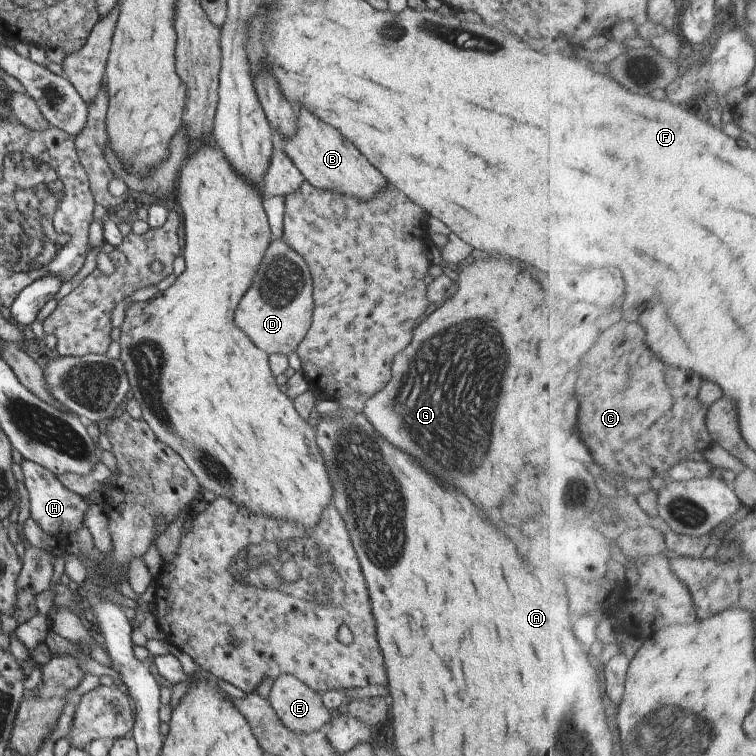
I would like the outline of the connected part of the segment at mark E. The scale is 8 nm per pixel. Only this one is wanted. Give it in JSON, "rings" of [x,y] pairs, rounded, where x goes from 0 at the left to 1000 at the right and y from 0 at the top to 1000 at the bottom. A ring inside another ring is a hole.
{"rings":[[[369,892],[356,913],[354,931],[373,960],[390,970],[410,971],[438,955],[425,919],[385,892]]]}

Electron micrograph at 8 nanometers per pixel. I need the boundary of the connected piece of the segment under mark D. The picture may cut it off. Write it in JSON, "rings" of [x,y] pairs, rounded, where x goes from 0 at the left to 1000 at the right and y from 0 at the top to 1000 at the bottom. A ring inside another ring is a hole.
{"rings":[[[358,315],[356,325],[351,328],[345,347],[340,349],[343,357],[335,368],[332,381],[324,386],[324,392],[319,394],[313,410],[311,410],[311,429],[327,442],[327,447],[345,460],[352,468],[374,468],[381,470],[390,464],[393,455],[401,450],[409,431],[413,426],[413,414],[415,401],[413,397],[413,365],[409,364],[407,353],[401,345],[401,341],[388,333],[373,315]]]}

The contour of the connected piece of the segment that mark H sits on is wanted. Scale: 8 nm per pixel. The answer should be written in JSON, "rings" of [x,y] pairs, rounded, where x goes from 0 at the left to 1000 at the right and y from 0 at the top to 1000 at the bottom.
{"rings":[[[29,608],[25,614],[30,627],[30,643],[38,655],[38,681],[46,688],[60,706],[73,712],[75,722],[85,725],[90,708],[110,696],[110,683],[119,667],[115,667],[106,655],[93,651],[75,638],[67,623],[62,623],[54,614]]]}

